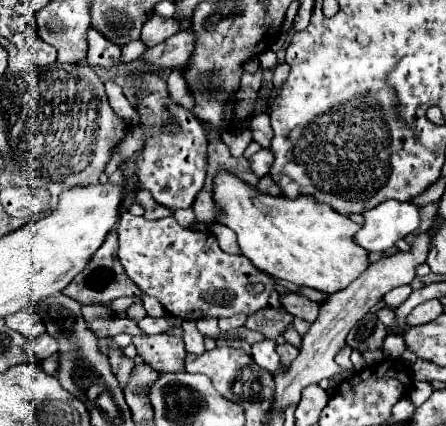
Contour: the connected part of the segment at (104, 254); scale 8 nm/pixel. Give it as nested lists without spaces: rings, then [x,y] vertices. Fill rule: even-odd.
[[[116,228],[110,230],[108,238],[104,240],[104,244],[100,246],[100,250],[90,258],[88,266],[74,278],[74,282],[70,282],[62,294],[64,296],[70,296],[74,298],[76,302],[80,304],[92,304],[92,302],[110,302],[114,298],[120,298],[120,296],[140,296],[142,292],[136,288],[136,284],[132,280],[128,280],[128,276],[124,274],[122,276],[122,266],[118,262],[118,256],[116,256],[116,250],[118,250],[118,238],[116,238]]]

